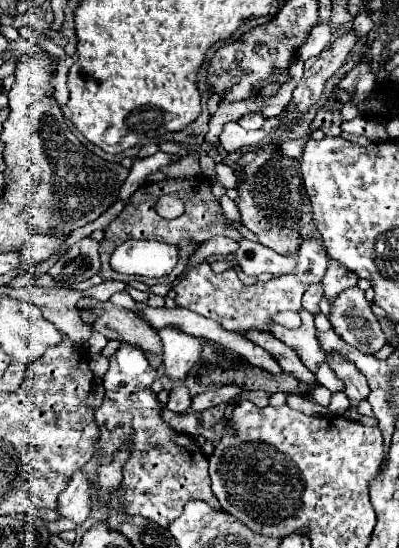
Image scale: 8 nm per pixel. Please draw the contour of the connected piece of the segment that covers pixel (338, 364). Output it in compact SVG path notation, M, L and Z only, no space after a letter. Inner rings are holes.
M335 353L327 357L327 363L333 367L333 371L339 375L339 379L343 379L345 385L347 385L345 395L347 395L349 401L351 401L349 411L347 411L347 417L349 417L351 421L359 421L357 405L359 405L361 401L365 401L367 395L369 395L367 379L365 379L349 361L343 361L343 357L335 357Z

